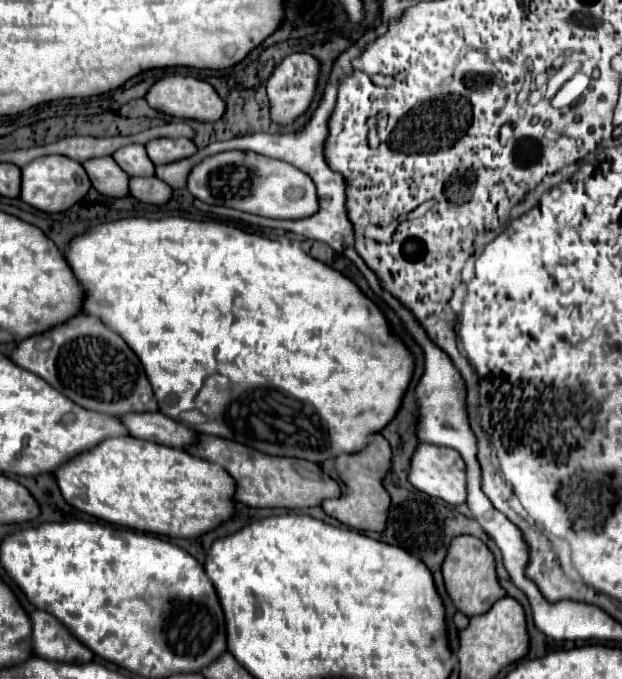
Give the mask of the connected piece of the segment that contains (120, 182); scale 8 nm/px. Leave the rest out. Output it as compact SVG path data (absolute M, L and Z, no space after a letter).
M112 157L90 159L84 163L84 169L92 181L92 187L106 197L128 197L130 195L130 175L126 175Z

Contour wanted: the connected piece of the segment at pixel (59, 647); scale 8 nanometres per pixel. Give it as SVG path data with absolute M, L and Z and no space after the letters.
M34 611L32 619L32 649L42 659L54 659L62 663L90 663L94 653L80 643L54 615L46 611Z

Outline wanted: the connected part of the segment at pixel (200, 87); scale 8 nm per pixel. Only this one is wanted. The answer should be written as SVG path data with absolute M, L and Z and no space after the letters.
M170 75L154 83L146 95L146 101L152 109L162 111L166 115L172 115L178 119L204 121L204 123L214 123L222 119L226 111L226 103L220 99L220 95L214 91L212 85L208 85L206 81L200 81L194 77L182 77L182 75Z

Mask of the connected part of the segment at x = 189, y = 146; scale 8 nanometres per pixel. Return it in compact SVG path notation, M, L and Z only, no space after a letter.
M154 139L146 145L148 157L156 163L174 163L178 159L184 157L192 157L194 151L198 151L198 147L192 143L192 139Z

